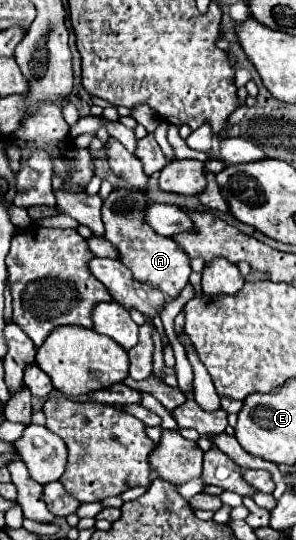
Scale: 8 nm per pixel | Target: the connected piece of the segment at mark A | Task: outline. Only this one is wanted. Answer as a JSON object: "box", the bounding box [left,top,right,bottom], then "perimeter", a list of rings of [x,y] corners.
{"box":[101,189,191,297],"perimeter":[[[113,189],[101,207],[105,239],[115,245],[115,249],[119,251],[119,261],[131,269],[133,277],[137,277],[139,281],[149,281],[151,285],[163,289],[163,293],[169,297],[177,297],[191,275],[189,255],[175,243],[173,237],[161,237],[149,227],[149,223],[145,221],[145,209],[149,205],[151,201],[141,189]]]}

